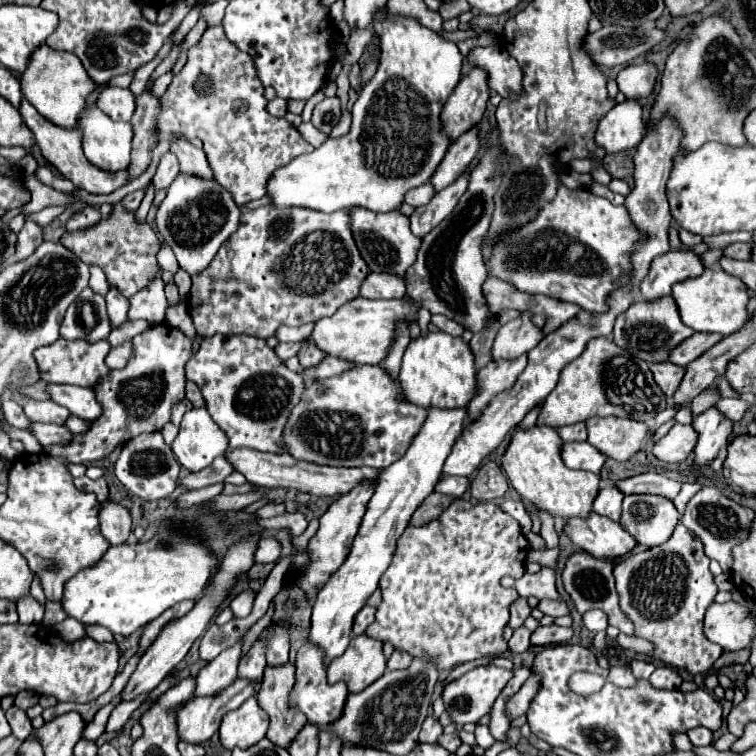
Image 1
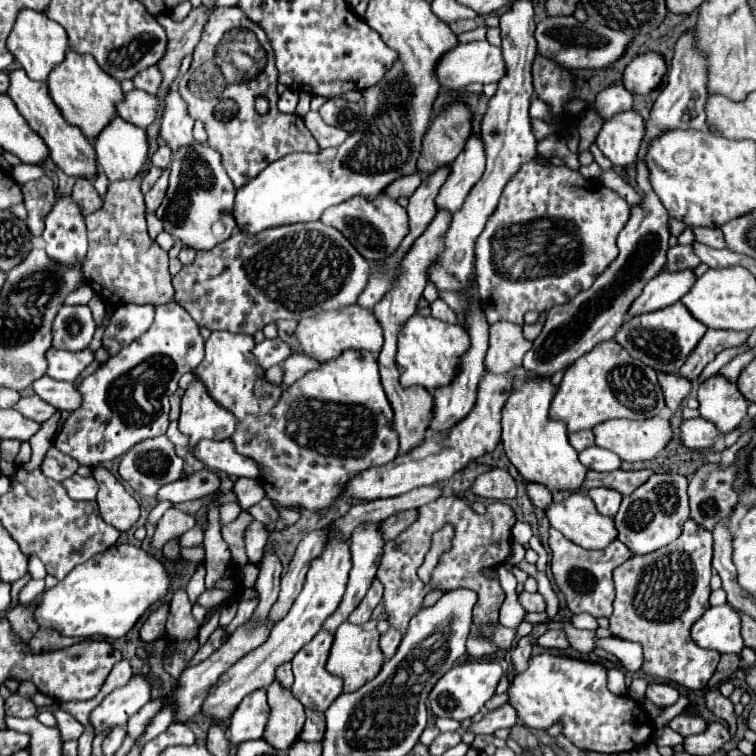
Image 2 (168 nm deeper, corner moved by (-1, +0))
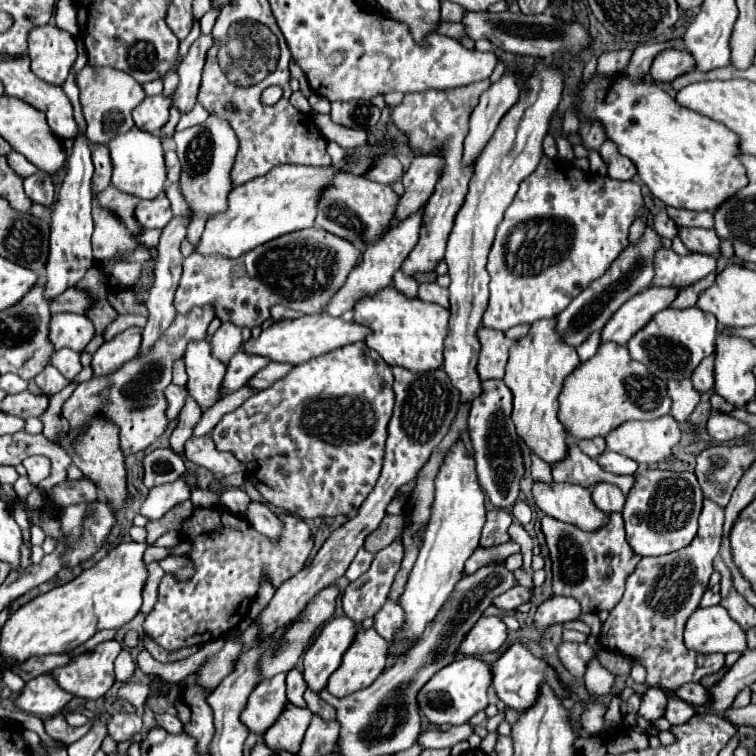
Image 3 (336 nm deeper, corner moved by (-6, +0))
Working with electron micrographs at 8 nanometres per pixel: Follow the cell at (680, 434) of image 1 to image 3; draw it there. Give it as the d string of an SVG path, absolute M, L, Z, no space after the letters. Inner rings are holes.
M713 412L707 420L707 432L711 438L715 438L717 442L729 442L733 438L739 438L743 434L749 432L749 424L723 414L723 412Z

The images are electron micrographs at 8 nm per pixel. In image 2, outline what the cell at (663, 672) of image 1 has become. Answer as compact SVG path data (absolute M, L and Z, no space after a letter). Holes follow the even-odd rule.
M650 682L648 690L646 690L646 696L656 706L666 708L666 706L672 706L678 700L678 690L676 690L676 686L666 684L666 682Z

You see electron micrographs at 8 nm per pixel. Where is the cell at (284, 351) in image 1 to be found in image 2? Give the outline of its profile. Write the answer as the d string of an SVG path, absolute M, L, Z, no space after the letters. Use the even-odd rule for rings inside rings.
M280 338L264 340L264 342L256 344L254 356L258 356L258 364L266 370L274 364L282 364L290 356L290 348Z

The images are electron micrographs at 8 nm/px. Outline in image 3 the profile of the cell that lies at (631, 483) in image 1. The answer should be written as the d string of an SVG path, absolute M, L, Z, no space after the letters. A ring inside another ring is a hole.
M569 442L567 456L551 464L551 470L555 482L573 482L583 484L587 488L591 488L597 482L613 482L621 488L623 494L627 494L633 484L633 476L611 476L609 472L603 472L603 468L599 468L599 464L593 458L579 452L575 442Z

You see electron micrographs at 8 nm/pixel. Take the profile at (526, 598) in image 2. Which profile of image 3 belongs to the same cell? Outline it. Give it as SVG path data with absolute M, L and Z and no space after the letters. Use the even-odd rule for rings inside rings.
M515 586L511 590L507 590L505 594L495 596L495 600L491 602L493 606L497 606L499 610L517 610L521 604L525 604L531 598L531 588L523 588L523 586Z

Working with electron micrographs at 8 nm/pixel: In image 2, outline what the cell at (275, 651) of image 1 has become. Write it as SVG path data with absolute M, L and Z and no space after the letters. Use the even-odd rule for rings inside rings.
M290 662L280 664L280 666L276 668L276 680L278 680L284 688L290 688L290 684L292 684L292 680L294 680L292 670L290 670Z

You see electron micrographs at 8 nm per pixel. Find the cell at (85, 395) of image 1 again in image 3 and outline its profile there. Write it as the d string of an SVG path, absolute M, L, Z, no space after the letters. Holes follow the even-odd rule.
M47 364L47 366L43 368L43 372L39 372L39 374L35 376L35 382L37 382L37 386L39 386L47 396L53 396L55 392L63 390L63 388L69 384L69 380L63 378L63 374L61 374L57 368L53 368L51 364Z

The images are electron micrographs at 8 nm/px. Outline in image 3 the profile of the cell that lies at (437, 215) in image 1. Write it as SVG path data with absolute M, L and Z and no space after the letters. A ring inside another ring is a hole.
M507 68L505 74L481 94L477 108L471 114L469 120L471 128L465 138L465 160L463 160L465 164L473 162L477 154L485 148L499 120L517 102L517 98L519 98L517 76L511 68Z

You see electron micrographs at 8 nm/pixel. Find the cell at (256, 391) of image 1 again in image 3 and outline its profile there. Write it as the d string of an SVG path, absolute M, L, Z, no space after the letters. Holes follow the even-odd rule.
M223 322L221 328L215 332L215 336L211 338L213 354L227 364L231 360L231 356L235 352L239 352L243 340L249 340L249 338L251 338L249 328L241 328L233 322Z

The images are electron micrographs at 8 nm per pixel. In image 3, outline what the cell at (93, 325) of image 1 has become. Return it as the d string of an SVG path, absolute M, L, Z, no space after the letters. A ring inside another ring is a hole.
M55 314L49 322L49 340L55 350L71 348L81 352L93 338L95 328L83 314Z

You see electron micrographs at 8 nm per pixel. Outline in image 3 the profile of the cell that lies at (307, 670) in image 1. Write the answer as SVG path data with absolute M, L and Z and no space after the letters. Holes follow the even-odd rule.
M347 616L331 618L321 626L303 654L303 676L313 692L325 688L329 676L339 668L345 650L353 644L357 634L357 622Z

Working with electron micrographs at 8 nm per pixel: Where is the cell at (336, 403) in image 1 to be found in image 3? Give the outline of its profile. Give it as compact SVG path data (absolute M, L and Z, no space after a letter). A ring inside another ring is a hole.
M363 342L347 344L295 366L273 386L253 394L237 410L225 414L213 428L213 440L217 450L231 452L247 466L247 480L251 480L265 502L303 520L345 516L363 504L379 478L387 424L395 402L391 386L393 374L385 360L379 360Z

